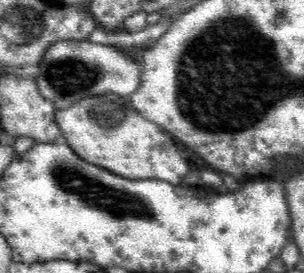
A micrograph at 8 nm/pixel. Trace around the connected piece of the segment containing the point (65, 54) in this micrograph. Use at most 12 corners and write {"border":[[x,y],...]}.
{"border":[[59,40],[38,64],[38,90],[65,107],[127,97],[142,67],[124,49]]}

